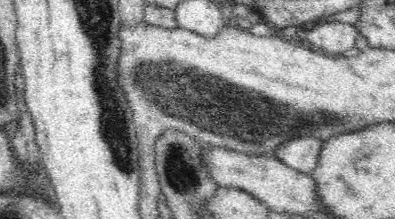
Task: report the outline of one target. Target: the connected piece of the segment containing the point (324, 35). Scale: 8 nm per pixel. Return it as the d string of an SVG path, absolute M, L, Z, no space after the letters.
M338 21L318 24L307 34L311 50L327 55L342 55L344 51L351 50L359 37L354 24Z

